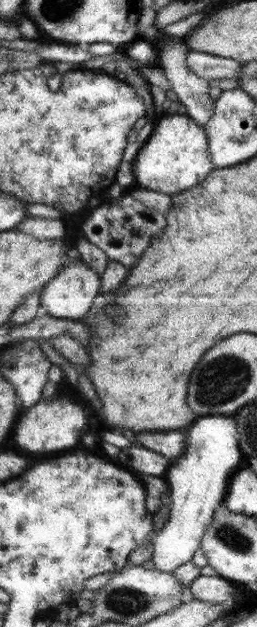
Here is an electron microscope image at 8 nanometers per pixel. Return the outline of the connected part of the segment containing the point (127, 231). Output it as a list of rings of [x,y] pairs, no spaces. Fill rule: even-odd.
[[[124,192],[115,201],[102,202],[93,208],[91,215],[83,221],[81,231],[88,241],[97,245],[111,261],[117,261],[128,269],[133,267],[141,257],[145,249],[149,248],[151,241],[163,233],[167,227],[165,214],[145,207],[140,201]]]

